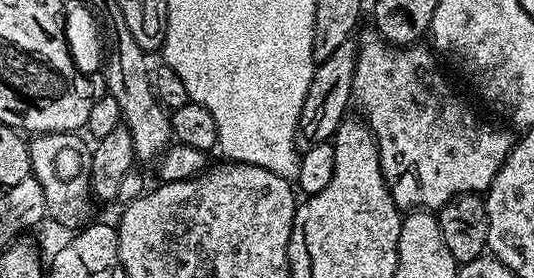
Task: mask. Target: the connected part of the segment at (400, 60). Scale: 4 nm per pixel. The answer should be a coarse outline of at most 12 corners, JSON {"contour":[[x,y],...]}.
{"contour":[[425,44],[358,45],[352,101],[399,210],[485,194],[512,137]]}

